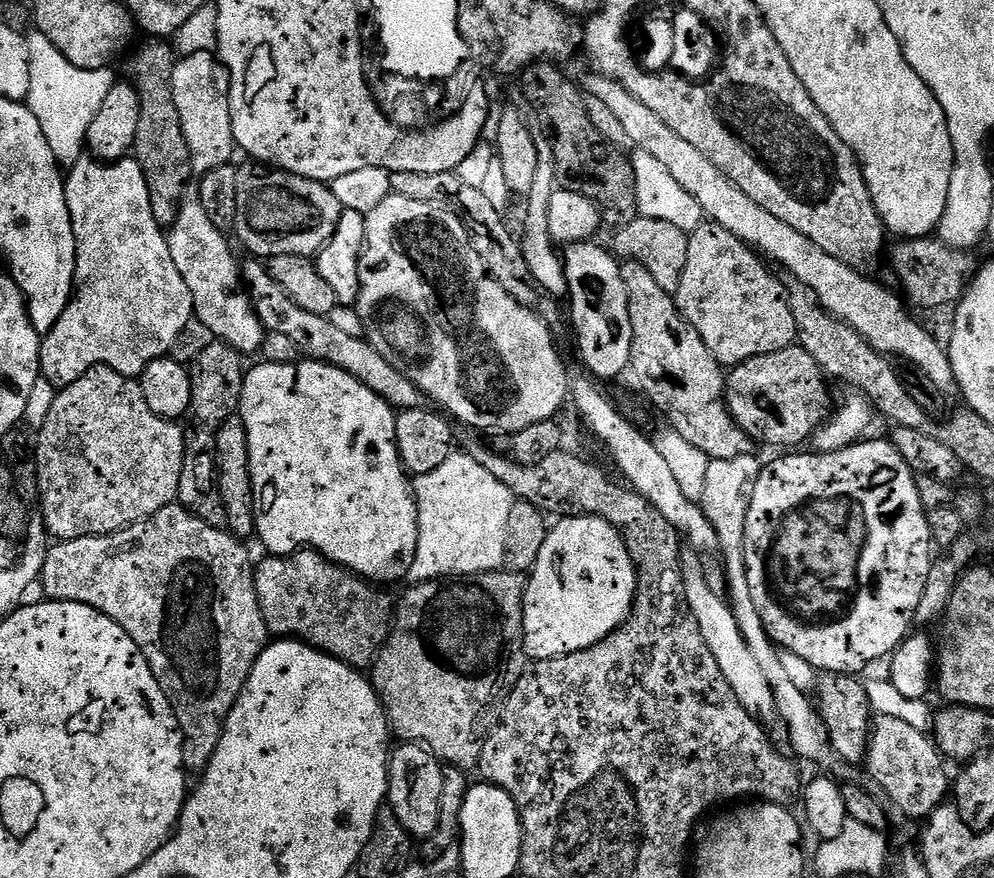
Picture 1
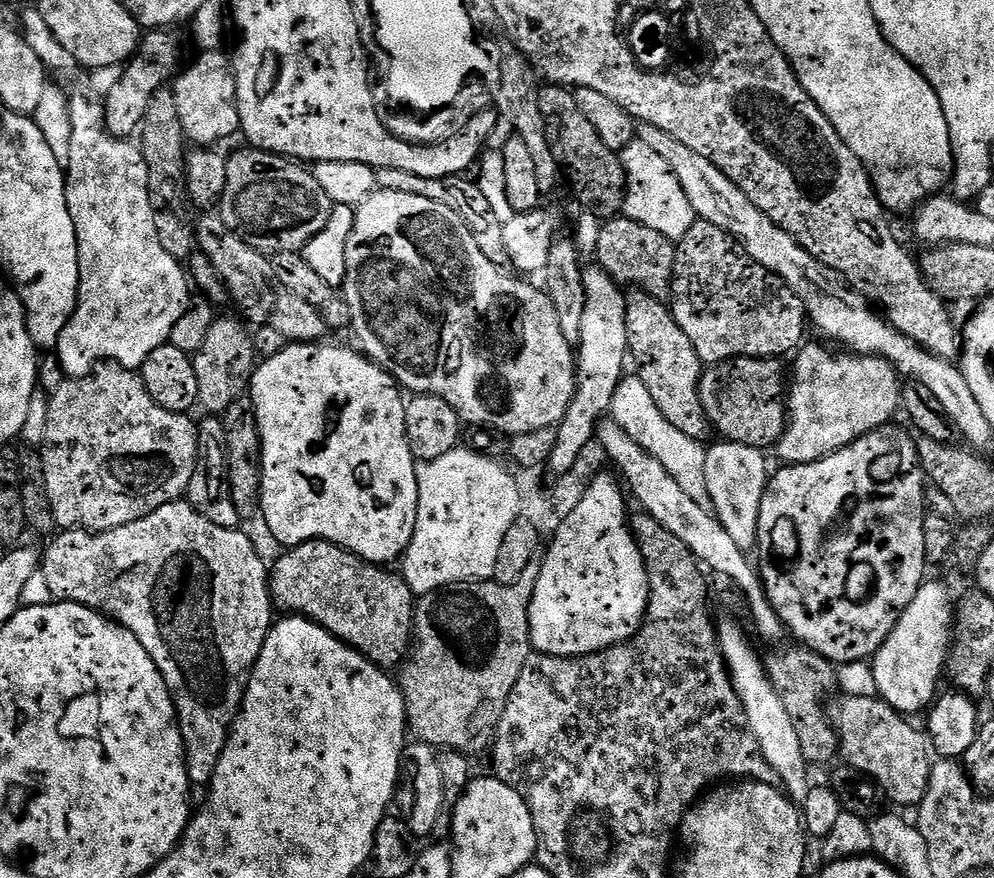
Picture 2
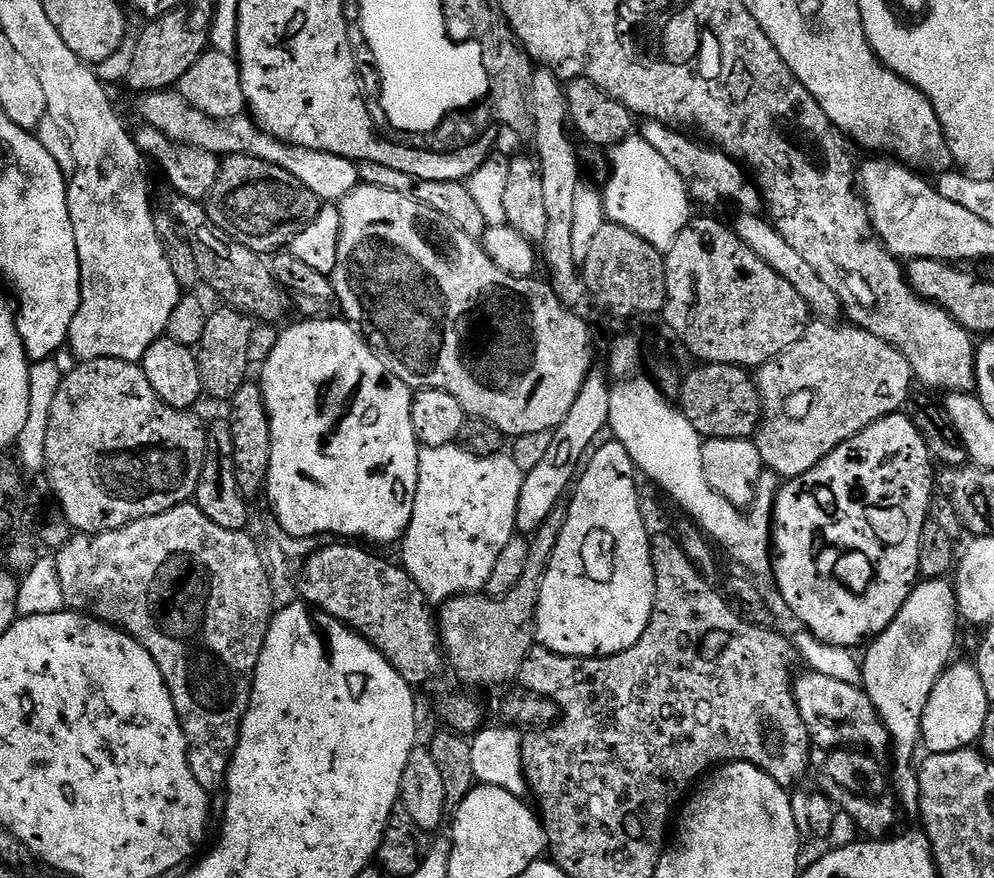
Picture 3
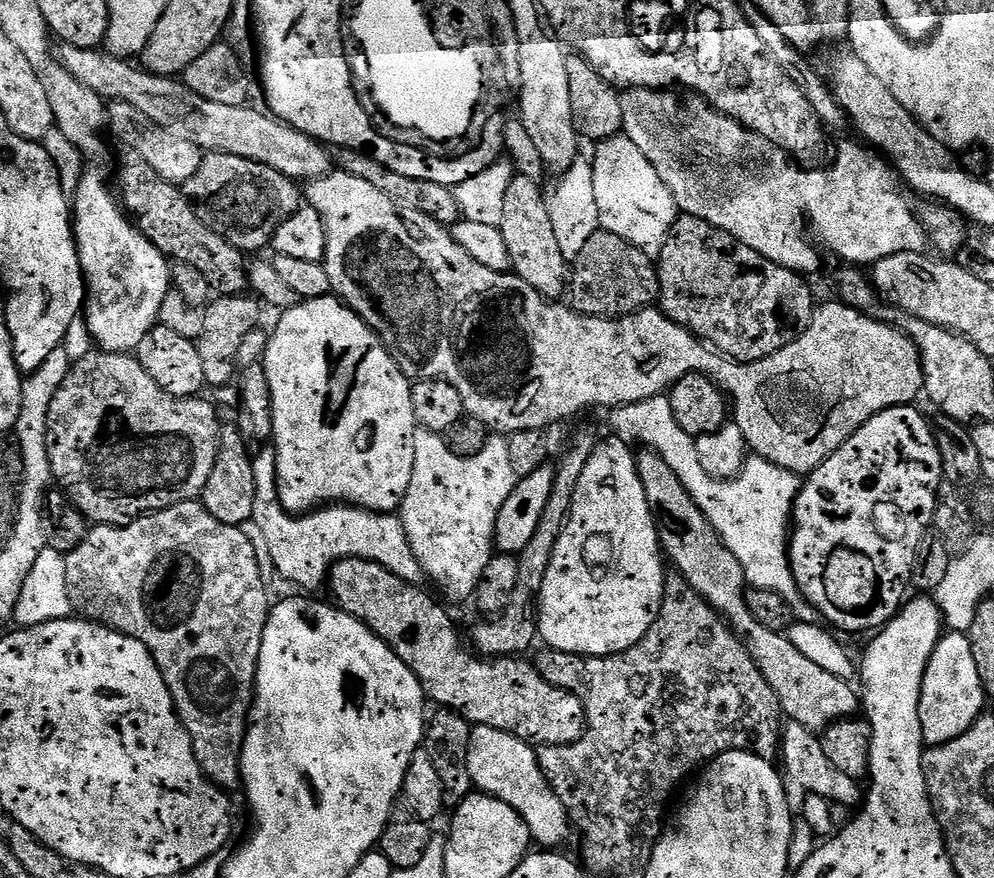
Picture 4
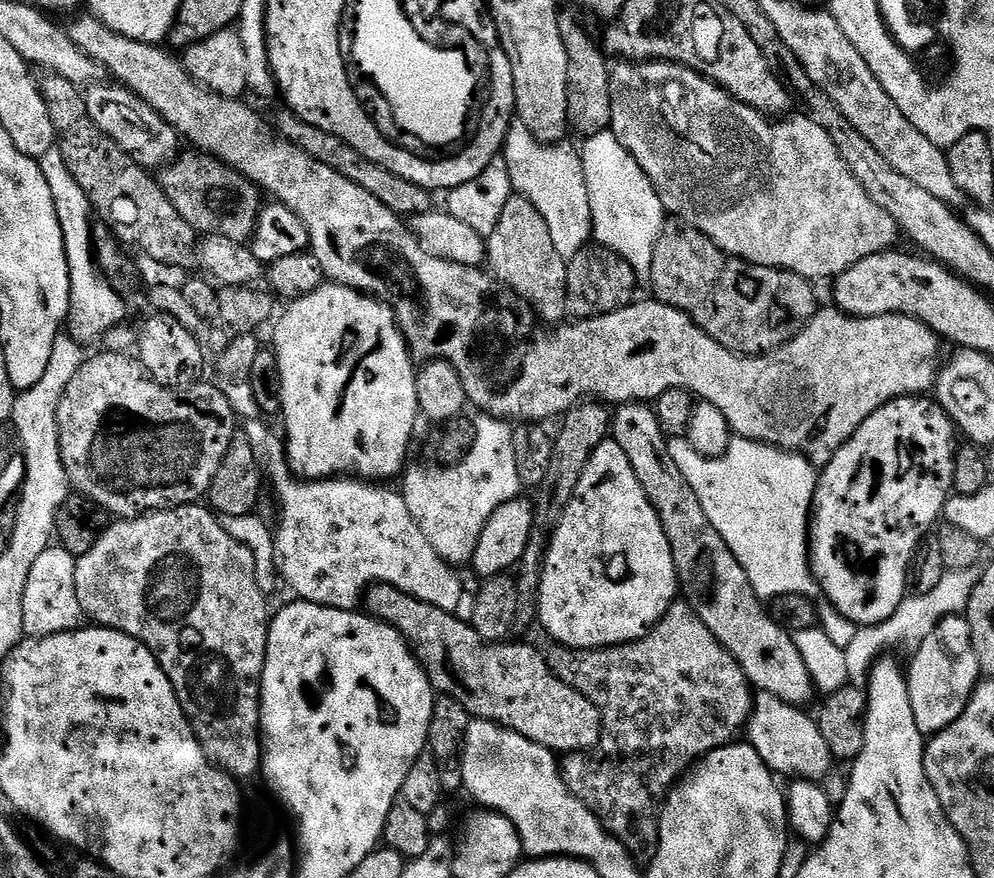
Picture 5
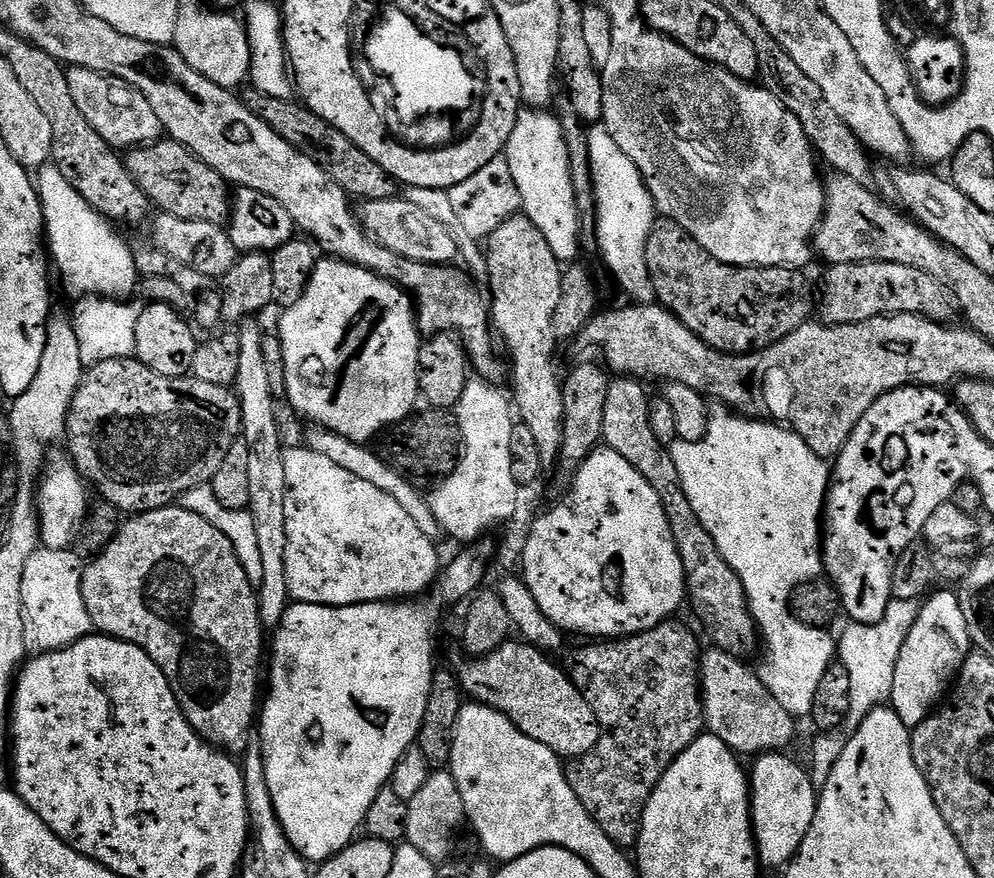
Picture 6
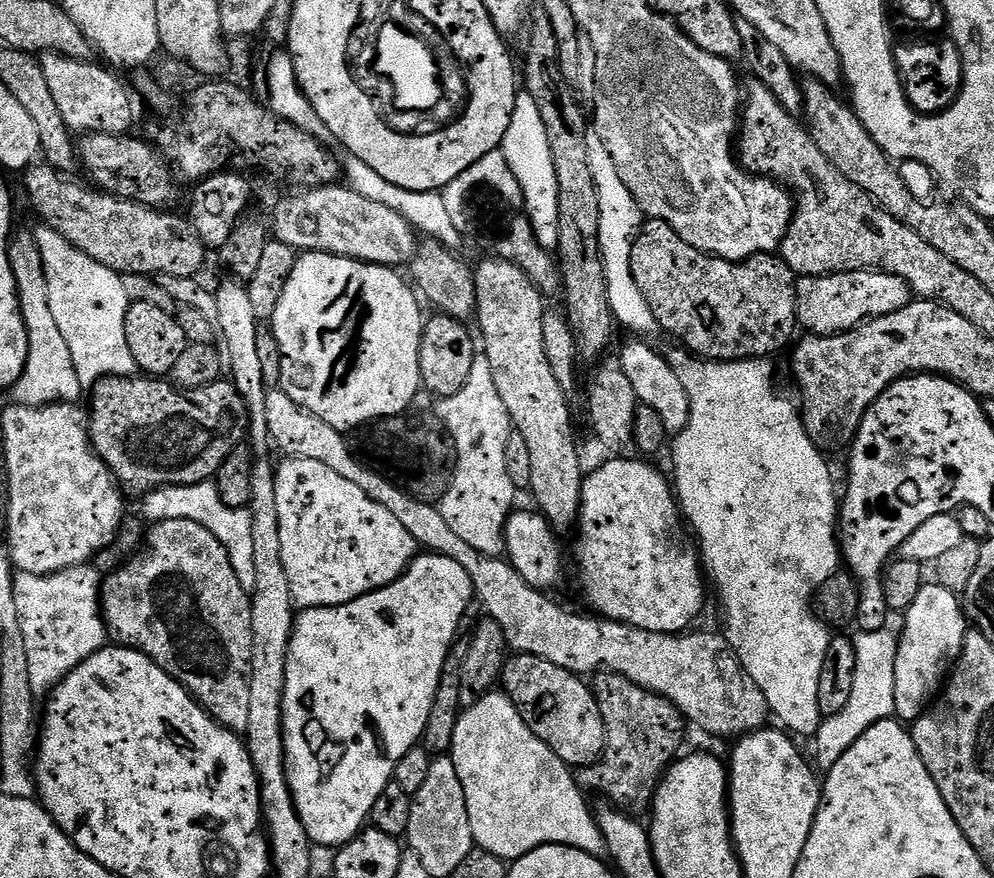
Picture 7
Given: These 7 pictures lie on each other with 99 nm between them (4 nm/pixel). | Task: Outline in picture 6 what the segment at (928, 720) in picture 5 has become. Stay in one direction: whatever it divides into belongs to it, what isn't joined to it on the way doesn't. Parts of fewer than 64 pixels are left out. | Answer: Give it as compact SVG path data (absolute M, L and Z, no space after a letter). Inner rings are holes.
M955 591L935 592L920 604L914 630L906 634L902 654L898 654L898 662L894 666L894 690L890 707L909 730L917 728L945 699L946 693L960 675L969 652L974 648L959 595Z

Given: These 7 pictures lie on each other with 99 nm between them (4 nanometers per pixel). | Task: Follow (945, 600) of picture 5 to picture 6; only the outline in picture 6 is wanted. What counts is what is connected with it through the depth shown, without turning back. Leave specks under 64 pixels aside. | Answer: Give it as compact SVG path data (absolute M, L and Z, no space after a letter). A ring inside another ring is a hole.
M893 599L886 606L886 614L882 614L882 622L852 622L849 630L838 641L838 663L846 666L850 673L850 710L844 715L842 725L845 733L856 732L861 722L874 709L883 708L891 701L894 690L894 666L898 662L898 654L902 654L906 634L914 630L914 622L919 613L920 604L917 601Z

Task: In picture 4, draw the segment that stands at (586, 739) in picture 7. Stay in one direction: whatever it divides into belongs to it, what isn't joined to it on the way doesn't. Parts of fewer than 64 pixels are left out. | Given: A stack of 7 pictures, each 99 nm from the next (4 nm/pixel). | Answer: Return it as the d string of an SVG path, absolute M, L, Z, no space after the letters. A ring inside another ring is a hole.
M351 556L334 565L326 588L332 591L335 607L358 618L392 647L418 678L425 697L441 709L459 712L473 726L511 732L533 746L562 746L583 738L588 719L578 696L546 682L531 659L481 658L466 640L464 645L449 609L435 595L423 592L420 584L398 578L378 562Z

